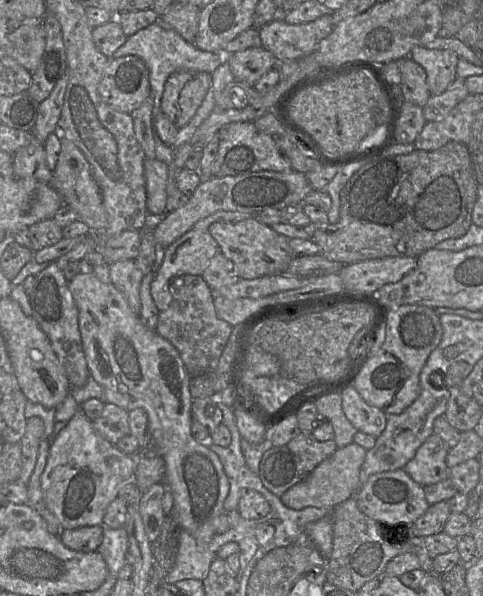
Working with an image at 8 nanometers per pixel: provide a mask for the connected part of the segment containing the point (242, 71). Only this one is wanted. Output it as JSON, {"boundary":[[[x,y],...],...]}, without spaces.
{"boundary":[[[263,47],[248,48],[229,55],[229,66],[235,81],[250,87],[269,70],[277,67],[275,56]]]}

